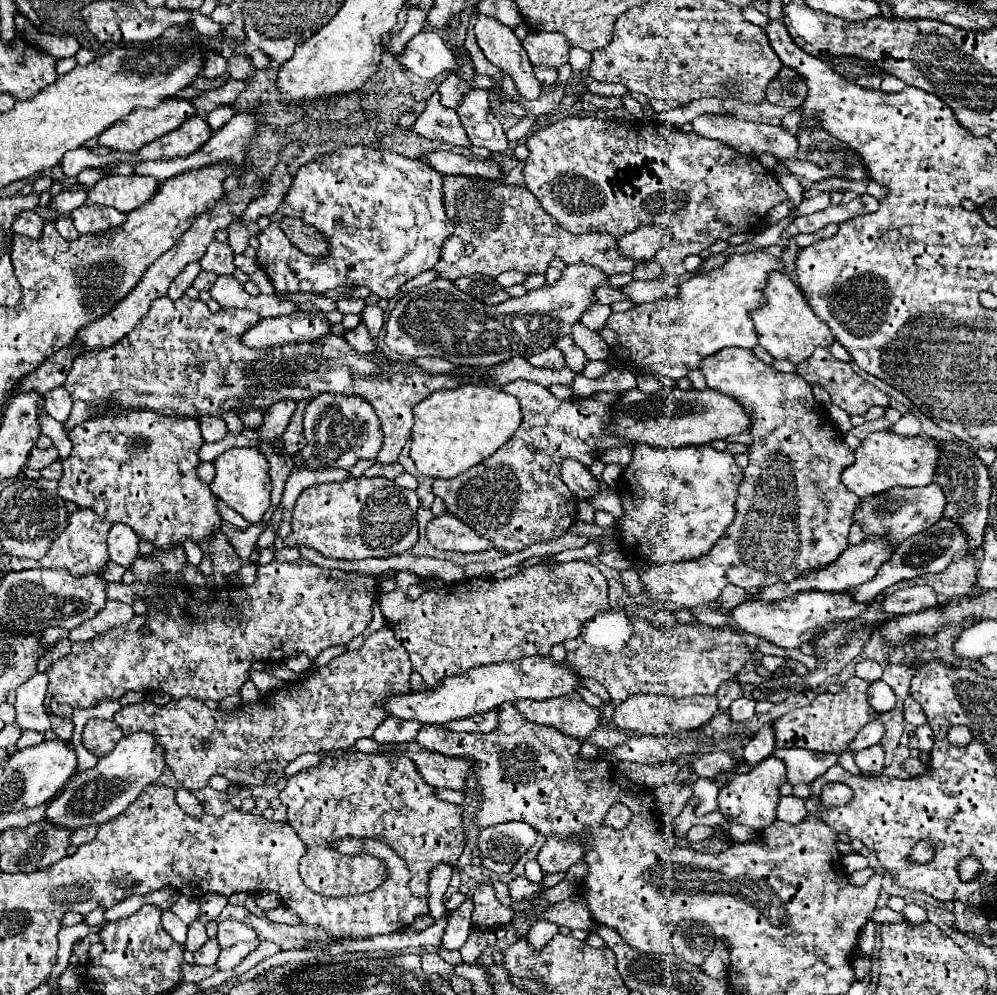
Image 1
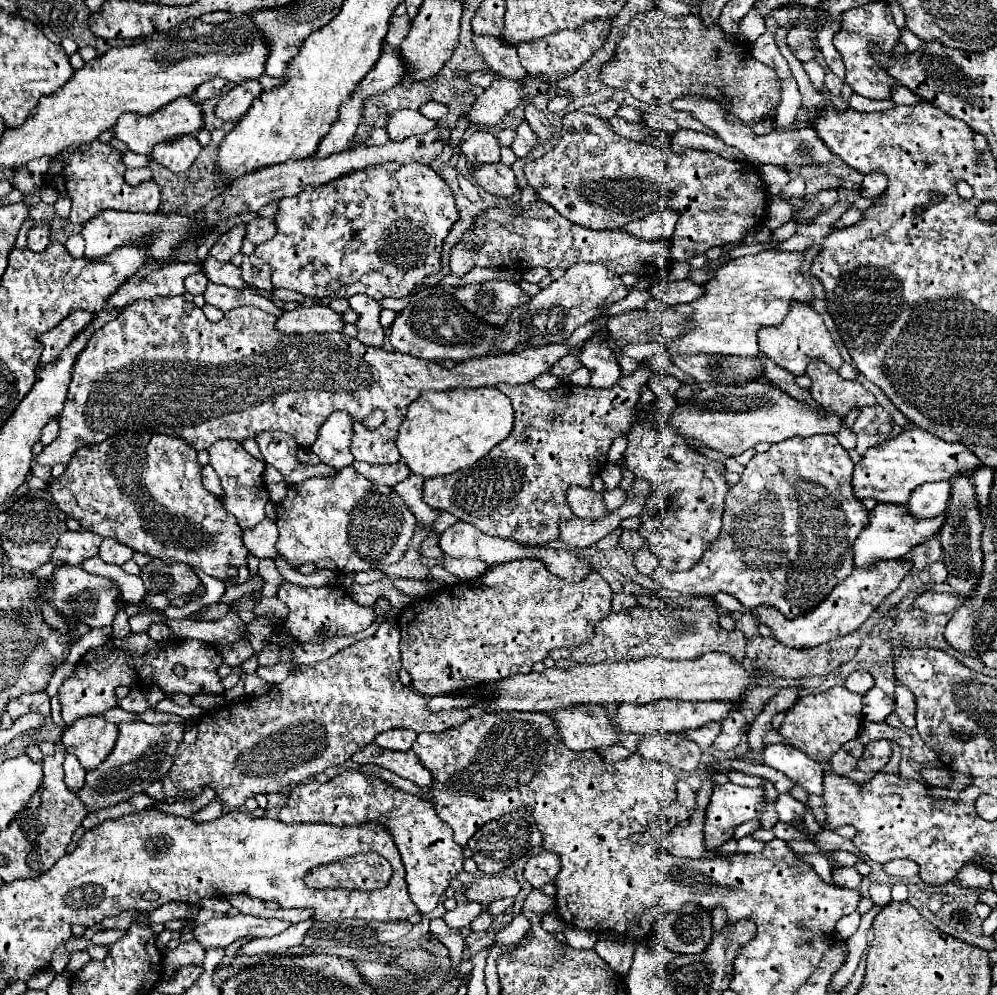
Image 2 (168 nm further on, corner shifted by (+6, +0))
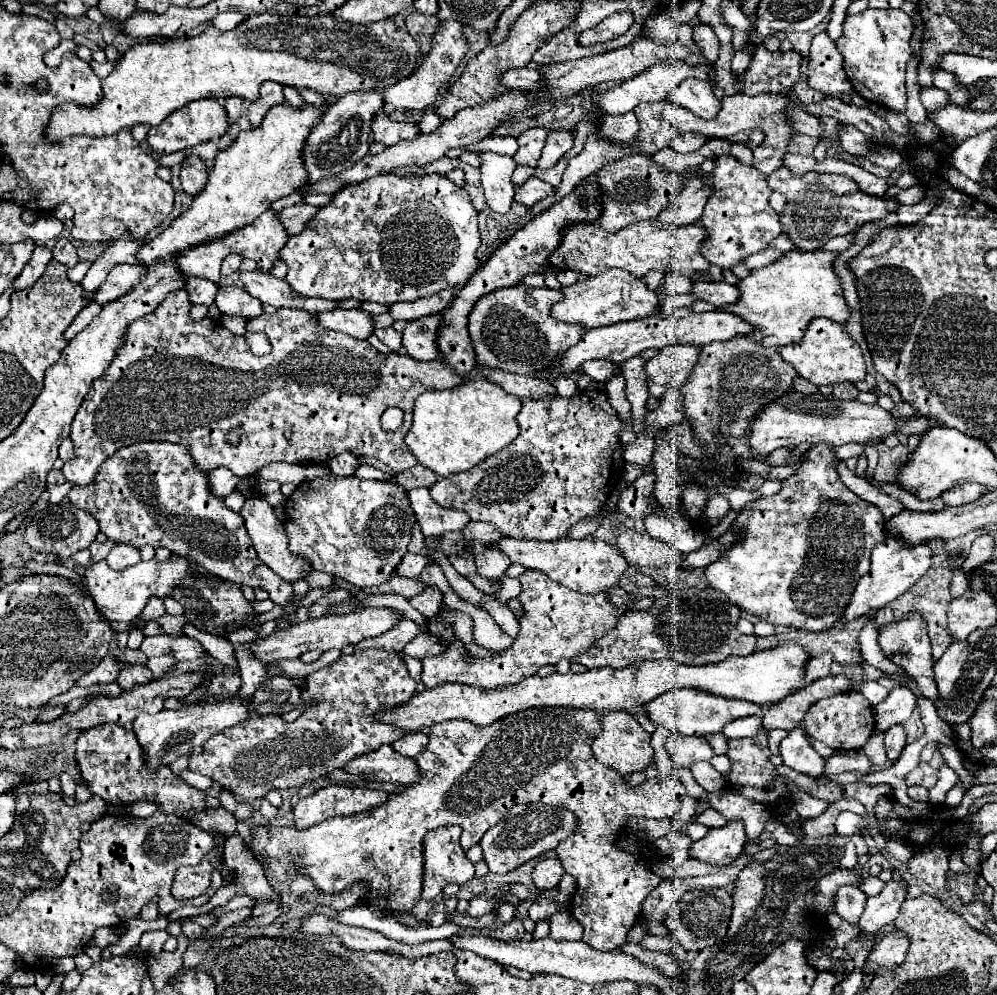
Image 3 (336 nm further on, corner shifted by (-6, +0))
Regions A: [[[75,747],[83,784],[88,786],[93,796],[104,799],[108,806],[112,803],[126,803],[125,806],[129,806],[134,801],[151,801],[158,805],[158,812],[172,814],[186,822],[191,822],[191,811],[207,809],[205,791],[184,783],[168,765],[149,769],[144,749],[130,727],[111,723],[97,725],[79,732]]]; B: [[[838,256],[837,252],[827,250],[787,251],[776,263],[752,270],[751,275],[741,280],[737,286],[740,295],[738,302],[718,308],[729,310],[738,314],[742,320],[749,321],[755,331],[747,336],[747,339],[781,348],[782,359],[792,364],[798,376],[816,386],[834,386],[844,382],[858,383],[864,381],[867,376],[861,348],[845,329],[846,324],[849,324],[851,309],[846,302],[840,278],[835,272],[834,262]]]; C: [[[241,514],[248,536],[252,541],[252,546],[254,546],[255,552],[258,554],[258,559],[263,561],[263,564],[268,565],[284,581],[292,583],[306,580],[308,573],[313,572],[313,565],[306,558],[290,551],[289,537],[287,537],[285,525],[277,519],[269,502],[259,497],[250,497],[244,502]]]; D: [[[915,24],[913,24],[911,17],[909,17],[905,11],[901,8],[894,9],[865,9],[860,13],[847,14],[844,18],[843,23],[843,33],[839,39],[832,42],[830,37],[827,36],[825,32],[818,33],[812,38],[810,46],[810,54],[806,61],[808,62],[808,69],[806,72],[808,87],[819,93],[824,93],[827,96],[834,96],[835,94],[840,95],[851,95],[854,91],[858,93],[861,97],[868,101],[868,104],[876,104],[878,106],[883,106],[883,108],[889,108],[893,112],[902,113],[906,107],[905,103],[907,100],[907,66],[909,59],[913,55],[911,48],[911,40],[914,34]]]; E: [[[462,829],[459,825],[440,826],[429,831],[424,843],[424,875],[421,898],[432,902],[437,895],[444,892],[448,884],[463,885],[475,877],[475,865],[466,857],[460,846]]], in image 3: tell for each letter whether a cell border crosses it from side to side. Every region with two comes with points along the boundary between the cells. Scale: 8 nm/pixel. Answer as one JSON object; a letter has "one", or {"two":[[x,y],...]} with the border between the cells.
{"A":"one","B":{"two":[[844,326],[834,320],[819,317],[808,325],[799,340],[786,344],[781,348]]},"C":"one","D":{"two":[[835,42],[835,47],[841,54],[845,77],[854,90]]},"E":"one"}

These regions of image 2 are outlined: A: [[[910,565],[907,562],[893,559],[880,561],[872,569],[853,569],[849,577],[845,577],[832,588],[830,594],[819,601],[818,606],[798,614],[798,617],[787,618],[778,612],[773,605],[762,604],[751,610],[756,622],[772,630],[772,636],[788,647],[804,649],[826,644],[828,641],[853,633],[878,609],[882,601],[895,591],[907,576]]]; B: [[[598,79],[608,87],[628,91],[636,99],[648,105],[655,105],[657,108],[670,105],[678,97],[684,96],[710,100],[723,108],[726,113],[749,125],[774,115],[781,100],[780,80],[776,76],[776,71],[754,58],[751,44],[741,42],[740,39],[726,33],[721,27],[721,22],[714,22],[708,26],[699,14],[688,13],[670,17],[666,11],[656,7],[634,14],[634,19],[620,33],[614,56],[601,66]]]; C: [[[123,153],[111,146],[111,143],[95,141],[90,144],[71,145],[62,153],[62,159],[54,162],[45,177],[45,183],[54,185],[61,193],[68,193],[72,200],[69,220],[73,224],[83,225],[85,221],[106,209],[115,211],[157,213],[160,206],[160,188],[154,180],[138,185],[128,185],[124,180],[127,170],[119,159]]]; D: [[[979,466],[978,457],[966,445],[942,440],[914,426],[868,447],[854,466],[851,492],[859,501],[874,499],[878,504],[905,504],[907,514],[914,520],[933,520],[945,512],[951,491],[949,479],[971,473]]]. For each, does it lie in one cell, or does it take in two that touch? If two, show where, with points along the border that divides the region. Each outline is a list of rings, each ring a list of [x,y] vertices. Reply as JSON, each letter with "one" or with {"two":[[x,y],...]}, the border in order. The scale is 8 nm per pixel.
{"A":"one","B":"one","C":"one","D":{"two":[[948,480],[923,482],[909,495],[905,503]]}}

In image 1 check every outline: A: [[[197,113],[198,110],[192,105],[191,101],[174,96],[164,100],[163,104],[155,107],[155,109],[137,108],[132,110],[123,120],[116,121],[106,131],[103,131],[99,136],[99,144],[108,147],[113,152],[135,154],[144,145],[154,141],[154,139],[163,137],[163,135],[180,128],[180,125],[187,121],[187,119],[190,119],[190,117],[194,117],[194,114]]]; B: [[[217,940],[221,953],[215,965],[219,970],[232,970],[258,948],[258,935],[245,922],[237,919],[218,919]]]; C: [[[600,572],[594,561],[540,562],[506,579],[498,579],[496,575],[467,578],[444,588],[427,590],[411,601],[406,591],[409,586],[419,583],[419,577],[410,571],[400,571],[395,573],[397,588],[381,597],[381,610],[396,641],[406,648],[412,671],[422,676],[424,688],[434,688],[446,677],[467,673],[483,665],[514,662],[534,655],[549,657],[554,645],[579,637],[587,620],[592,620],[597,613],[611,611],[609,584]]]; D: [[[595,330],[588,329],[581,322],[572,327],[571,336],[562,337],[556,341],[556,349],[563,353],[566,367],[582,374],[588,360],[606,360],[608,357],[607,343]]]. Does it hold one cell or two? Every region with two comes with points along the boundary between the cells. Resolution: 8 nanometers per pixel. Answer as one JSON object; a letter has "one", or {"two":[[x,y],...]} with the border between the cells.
{"A":"one","B":{"two":[[258,940],[235,942],[221,950]]},"C":"one","D":{"two":[[571,335],[574,343],[589,359]]}}

